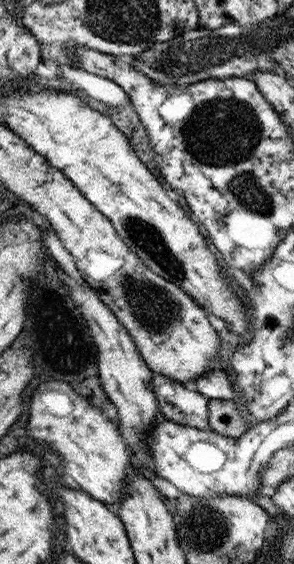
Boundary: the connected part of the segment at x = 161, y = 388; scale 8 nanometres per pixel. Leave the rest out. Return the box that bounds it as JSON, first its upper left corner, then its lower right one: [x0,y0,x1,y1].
[152,373,209,430]

